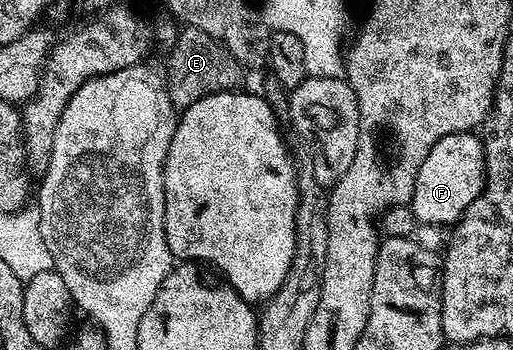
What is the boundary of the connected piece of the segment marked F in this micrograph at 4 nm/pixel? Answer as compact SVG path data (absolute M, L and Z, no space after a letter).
M473 132L443 136L443 140L439 140L431 152L427 152L427 160L423 160L423 168L419 168L411 203L415 218L418 223L430 222L433 226L456 224L485 189L485 180L485 148L482 139Z

